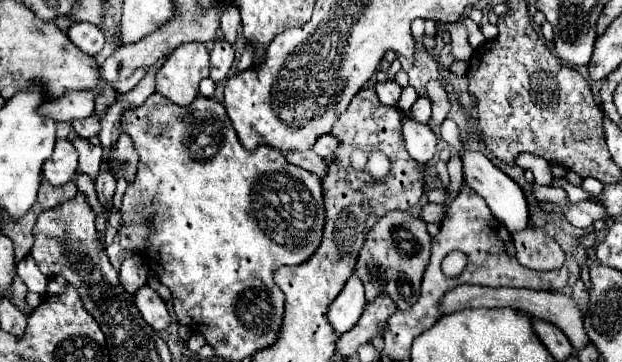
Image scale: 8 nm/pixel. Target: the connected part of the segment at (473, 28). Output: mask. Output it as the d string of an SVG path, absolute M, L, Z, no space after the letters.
M465 16L461 22L463 22L463 24L467 26L467 30L469 30L469 44L471 44L473 48L479 48L479 46L485 42L485 38L483 38L479 26L477 26L469 16Z

